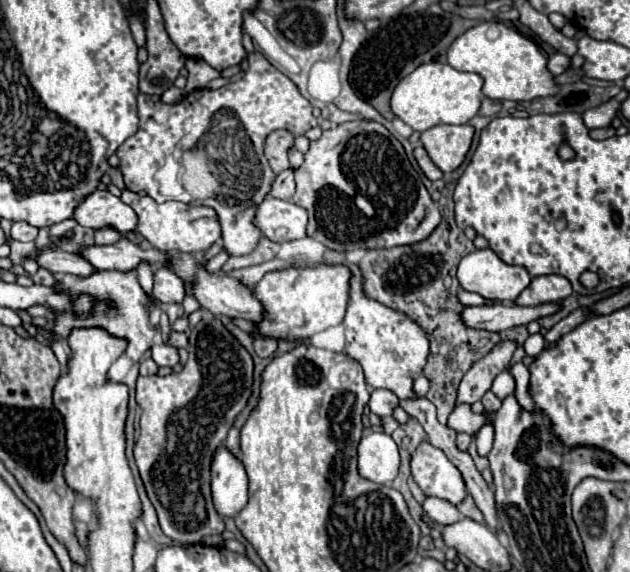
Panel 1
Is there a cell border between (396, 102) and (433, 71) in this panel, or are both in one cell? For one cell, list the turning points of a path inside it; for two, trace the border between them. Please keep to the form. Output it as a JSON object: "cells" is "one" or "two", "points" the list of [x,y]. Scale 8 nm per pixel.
{"cells":"one","points":[[417,86]]}

